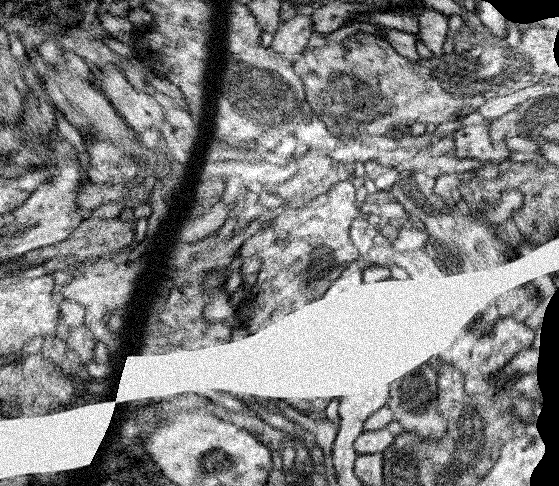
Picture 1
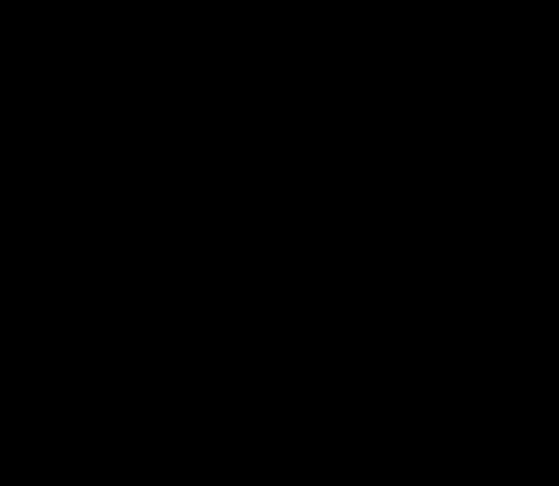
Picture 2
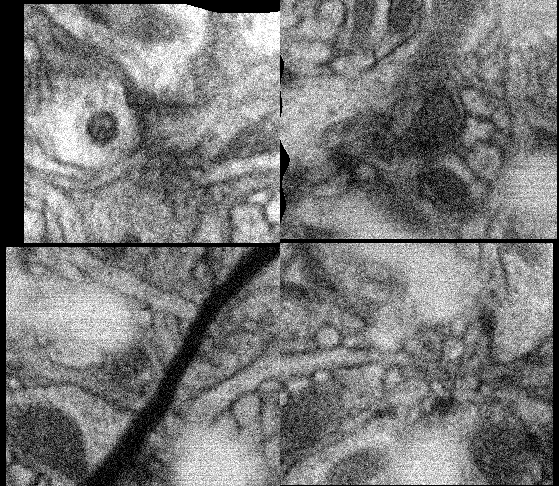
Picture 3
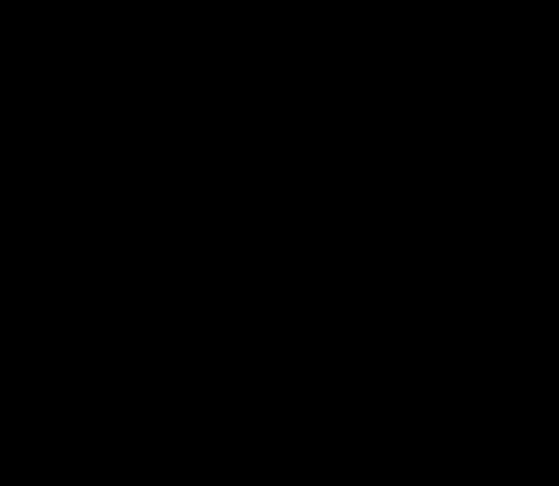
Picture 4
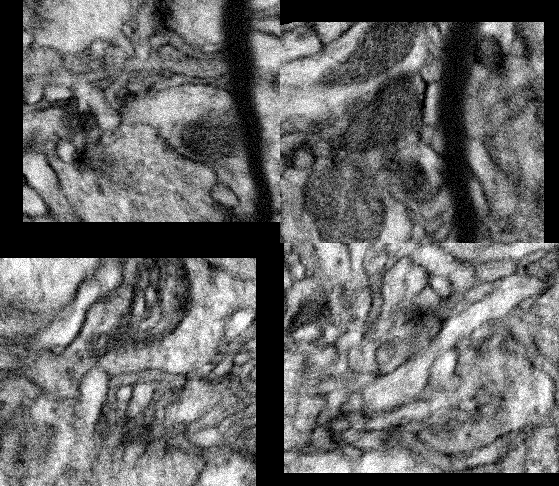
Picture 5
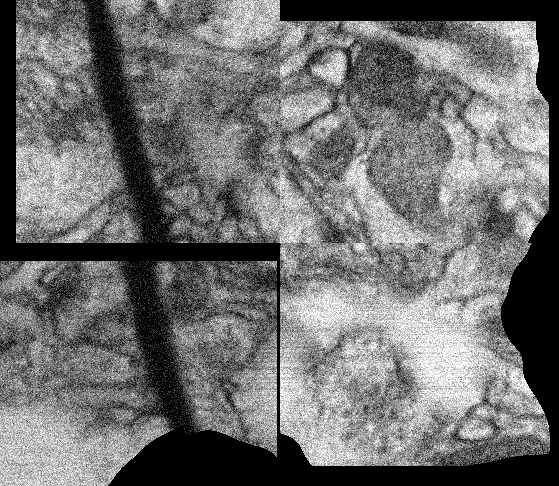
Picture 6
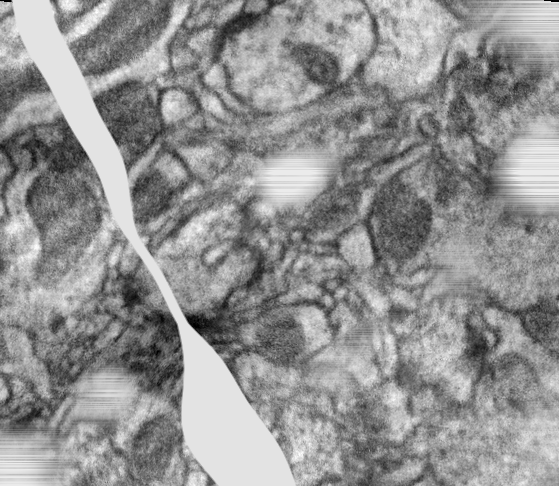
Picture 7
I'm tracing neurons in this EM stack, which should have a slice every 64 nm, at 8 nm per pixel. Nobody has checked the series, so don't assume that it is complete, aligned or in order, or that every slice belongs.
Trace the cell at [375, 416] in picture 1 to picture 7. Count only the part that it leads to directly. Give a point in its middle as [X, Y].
[205, 162]

